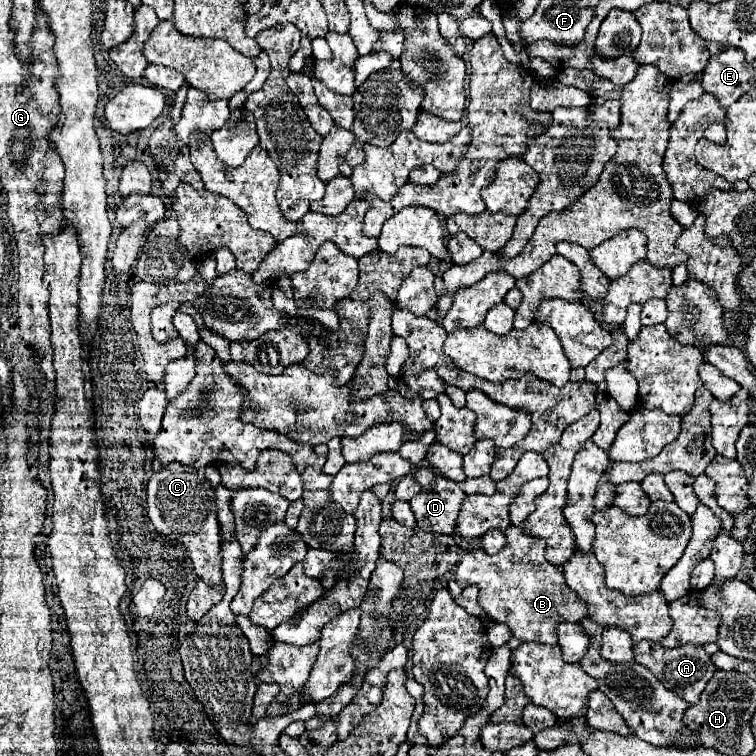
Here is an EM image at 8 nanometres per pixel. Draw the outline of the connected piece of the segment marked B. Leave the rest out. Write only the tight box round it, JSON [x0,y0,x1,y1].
[455,525,587,645]

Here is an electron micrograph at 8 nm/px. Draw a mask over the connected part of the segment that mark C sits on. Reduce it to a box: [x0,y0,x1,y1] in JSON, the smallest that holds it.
[147,463,223,585]

